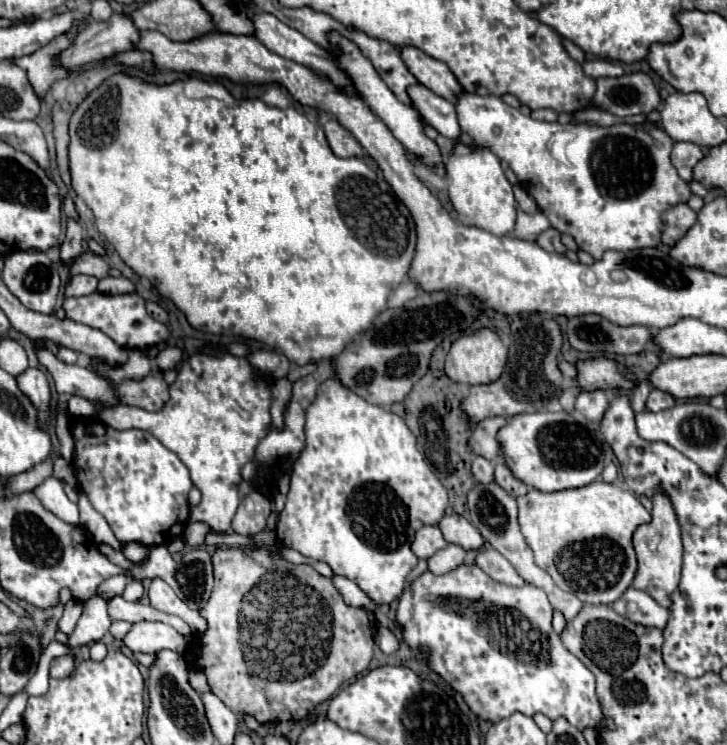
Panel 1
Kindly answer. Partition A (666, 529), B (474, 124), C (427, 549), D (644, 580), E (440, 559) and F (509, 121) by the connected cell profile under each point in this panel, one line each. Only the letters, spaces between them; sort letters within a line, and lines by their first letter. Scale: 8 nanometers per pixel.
A D
B F
C
E

